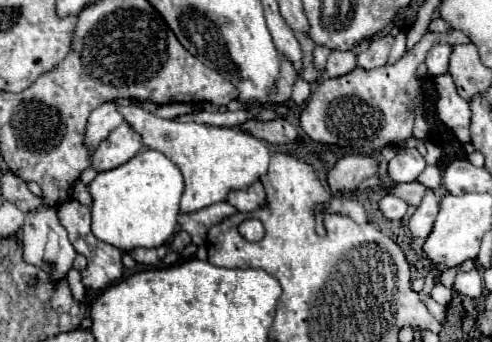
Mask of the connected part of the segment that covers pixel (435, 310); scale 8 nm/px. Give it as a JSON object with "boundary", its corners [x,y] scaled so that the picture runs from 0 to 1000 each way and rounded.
{"boundary":[[[876,865],[864,877],[864,895],[868,895],[868,906],[892,936],[892,942],[902,942],[907,930],[909,901],[904,895],[896,895],[896,889],[888,889]]]}

